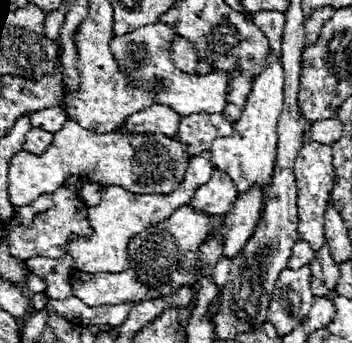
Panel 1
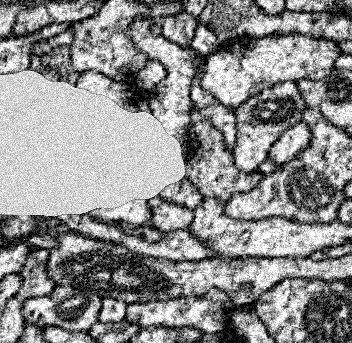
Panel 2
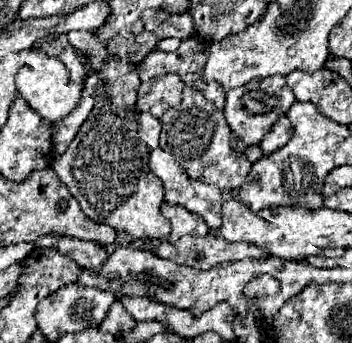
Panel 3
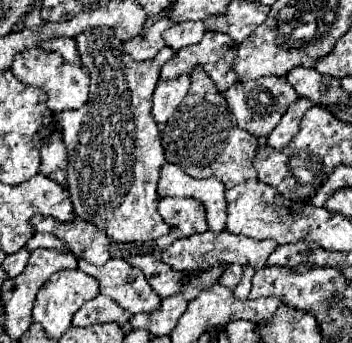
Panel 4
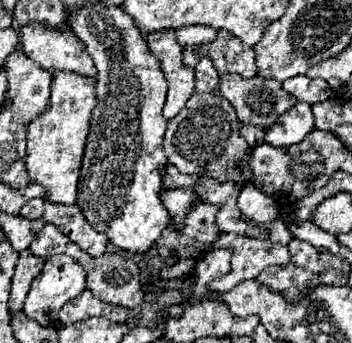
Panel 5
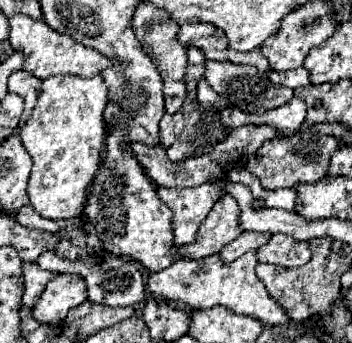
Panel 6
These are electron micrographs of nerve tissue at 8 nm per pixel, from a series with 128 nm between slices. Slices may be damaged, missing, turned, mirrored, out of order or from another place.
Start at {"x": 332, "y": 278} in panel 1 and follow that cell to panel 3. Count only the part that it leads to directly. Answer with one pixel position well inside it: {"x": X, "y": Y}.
{"x": 143, "y": 331}

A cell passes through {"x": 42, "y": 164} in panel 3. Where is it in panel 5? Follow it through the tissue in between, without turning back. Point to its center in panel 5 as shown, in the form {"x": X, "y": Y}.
{"x": 1, "y": 151}

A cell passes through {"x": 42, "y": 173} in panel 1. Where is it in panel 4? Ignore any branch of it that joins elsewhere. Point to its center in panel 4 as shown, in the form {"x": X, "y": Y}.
{"x": 168, "y": 96}

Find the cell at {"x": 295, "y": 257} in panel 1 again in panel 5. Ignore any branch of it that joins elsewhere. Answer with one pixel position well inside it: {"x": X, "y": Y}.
{"x": 76, "y": 311}

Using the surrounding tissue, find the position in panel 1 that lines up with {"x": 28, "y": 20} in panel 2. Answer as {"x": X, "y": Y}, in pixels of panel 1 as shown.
{"x": 0, "y": 289}

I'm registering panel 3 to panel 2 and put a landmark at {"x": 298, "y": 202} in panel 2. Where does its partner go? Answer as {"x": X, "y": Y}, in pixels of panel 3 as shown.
{"x": 290, "y": 198}

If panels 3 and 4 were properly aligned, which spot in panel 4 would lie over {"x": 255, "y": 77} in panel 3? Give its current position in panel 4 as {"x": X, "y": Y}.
{"x": 263, "y": 81}

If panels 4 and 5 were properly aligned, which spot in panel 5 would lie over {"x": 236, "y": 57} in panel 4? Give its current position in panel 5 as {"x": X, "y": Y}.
{"x": 243, "y": 61}

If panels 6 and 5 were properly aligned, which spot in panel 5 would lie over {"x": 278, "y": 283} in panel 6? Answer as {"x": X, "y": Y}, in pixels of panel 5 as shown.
{"x": 271, "y": 289}

